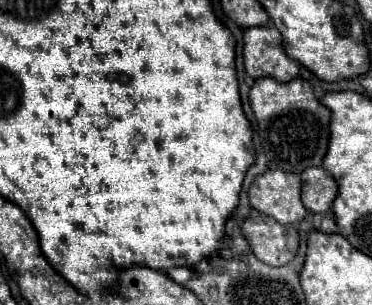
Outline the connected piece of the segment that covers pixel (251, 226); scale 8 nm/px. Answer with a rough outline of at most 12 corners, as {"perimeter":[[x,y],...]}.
{"perimeter":[[253,213],[241,229],[253,255],[285,265],[297,253],[297,225]]}

